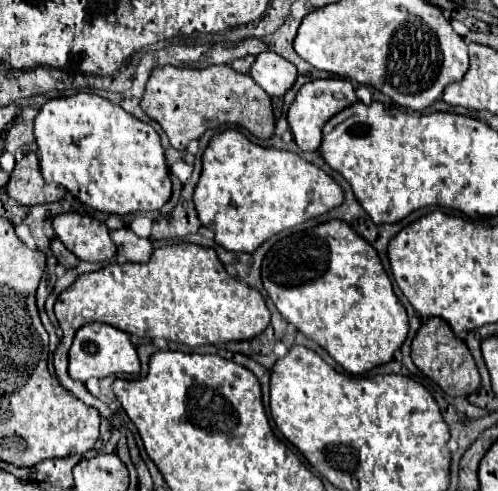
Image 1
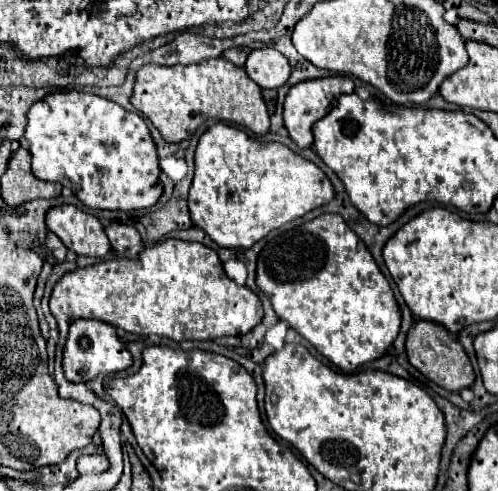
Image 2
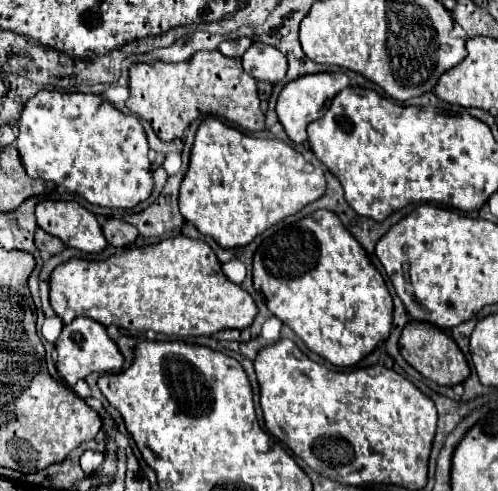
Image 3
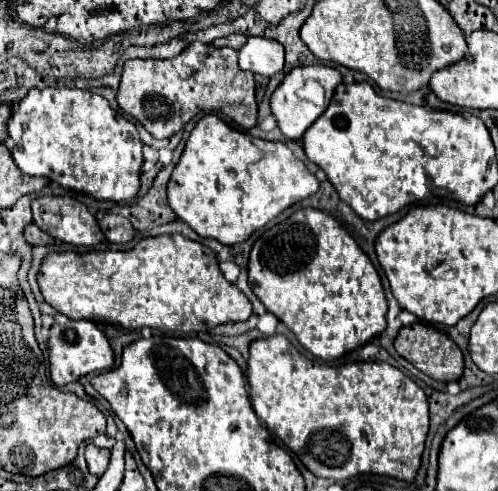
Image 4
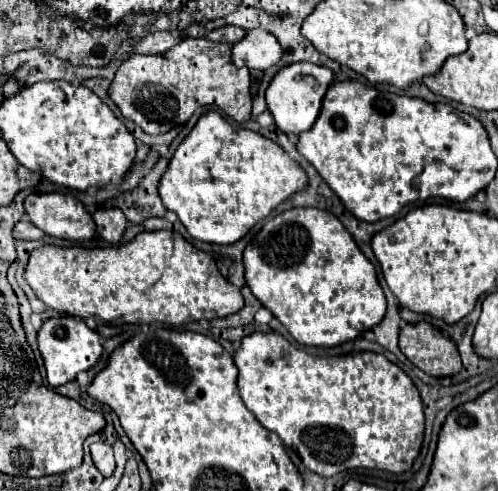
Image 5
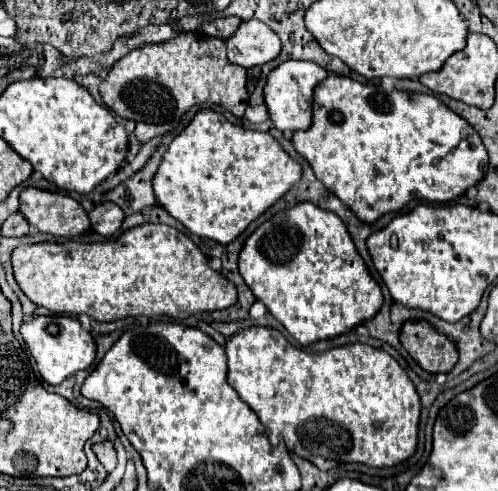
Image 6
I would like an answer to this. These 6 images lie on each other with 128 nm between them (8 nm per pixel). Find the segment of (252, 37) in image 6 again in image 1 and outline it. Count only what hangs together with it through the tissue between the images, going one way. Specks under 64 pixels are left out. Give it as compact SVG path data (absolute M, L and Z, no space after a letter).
M268 50L256 56L250 76L266 94L284 96L296 82L296 66L276 52Z

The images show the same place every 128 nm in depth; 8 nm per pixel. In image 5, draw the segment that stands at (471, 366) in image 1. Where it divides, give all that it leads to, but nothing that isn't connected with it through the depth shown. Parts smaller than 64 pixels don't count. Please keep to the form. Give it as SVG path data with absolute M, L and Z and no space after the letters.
M428 322L406 324L400 330L398 346L414 366L430 376L454 376L462 368L456 344L434 330Z

